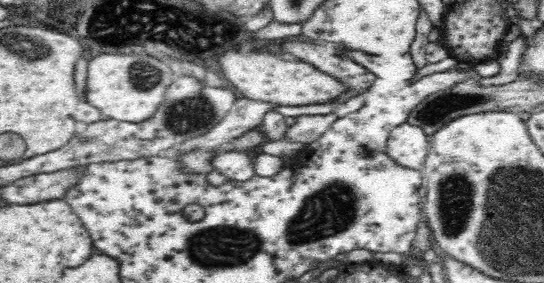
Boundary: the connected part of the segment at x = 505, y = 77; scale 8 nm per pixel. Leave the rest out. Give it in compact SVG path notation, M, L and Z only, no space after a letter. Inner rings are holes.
M520 33L516 38L507 42L506 49L496 57L496 61L500 62L500 66L502 66L502 72L494 78L477 78L477 81L484 86L504 85L516 81L520 56L522 56L524 48L526 48L526 37Z

